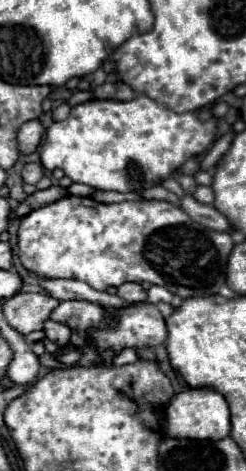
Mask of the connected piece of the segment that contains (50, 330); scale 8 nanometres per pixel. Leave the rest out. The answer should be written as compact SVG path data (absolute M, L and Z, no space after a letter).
M47 321L45 323L45 335L47 335L47 339L49 341L53 341L53 343L57 343L59 347L63 347L63 345L67 345L69 343L69 337L71 337L71 329L65 325L65 323L57 323L57 321Z

